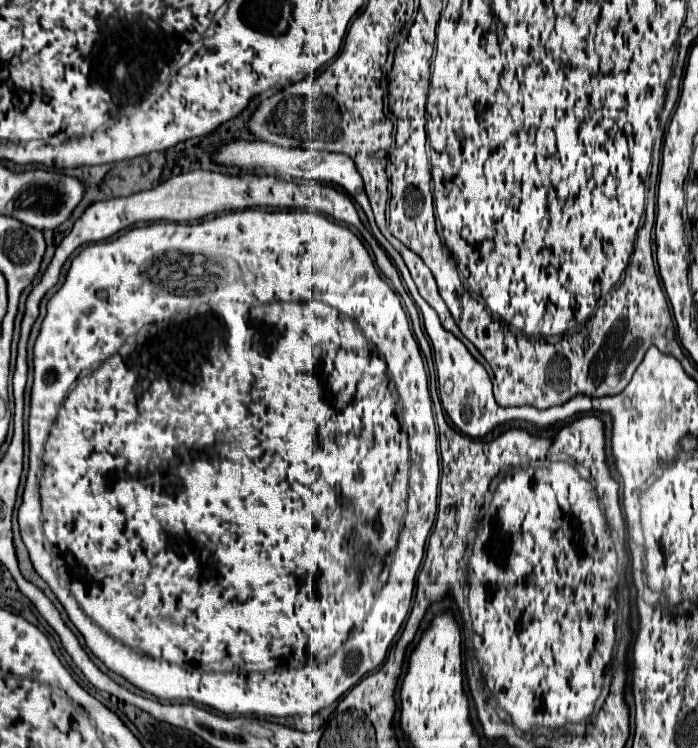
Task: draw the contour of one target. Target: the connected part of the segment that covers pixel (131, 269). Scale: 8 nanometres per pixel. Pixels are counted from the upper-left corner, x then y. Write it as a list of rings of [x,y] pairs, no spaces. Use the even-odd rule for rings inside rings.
[[[247,208],[229,212],[229,214],[219,214],[213,220],[203,220],[203,222],[195,222],[195,224],[157,222],[157,224],[149,224],[149,226],[139,226],[139,228],[127,230],[125,234],[121,234],[113,240],[89,244],[71,260],[71,266],[67,270],[63,286],[47,302],[47,314],[41,322],[39,336],[37,336],[35,346],[33,346],[33,366],[35,366],[35,374],[33,374],[31,406],[29,406],[29,474],[27,474],[27,482],[25,482],[25,490],[23,490],[23,502],[21,502],[19,512],[17,512],[17,520],[19,520],[23,544],[29,550],[29,556],[31,556],[31,562],[33,562],[37,574],[49,584],[49,588],[53,590],[57,600],[63,604],[69,620],[83,634],[89,650],[111,672],[123,676],[129,684],[137,686],[139,690],[143,690],[147,694],[153,694],[159,700],[197,702],[197,704],[215,708],[225,715],[297,715],[305,717],[304,731],[318,730],[326,721],[315,721],[313,719],[315,714],[319,710],[331,706],[335,700],[339,700],[365,674],[379,668],[383,664],[383,660],[387,658],[389,646],[391,646],[395,634],[399,632],[399,628],[401,628],[401,624],[409,612],[409,604],[411,604],[411,596],[413,596],[413,588],[415,588],[415,576],[417,576],[417,570],[419,570],[421,560],[423,560],[425,542],[427,542],[431,528],[433,528],[433,522],[435,522],[437,496],[439,496],[437,430],[435,430],[435,422],[433,422],[433,414],[431,414],[431,396],[429,396],[423,356],[421,356],[417,340],[411,334],[409,320],[401,308],[399,296],[391,290],[391,286],[385,280],[379,278],[379,270],[375,268],[375,264],[373,264],[367,248],[361,244],[361,240],[349,228],[331,222],[329,218],[325,218],[319,212],[299,209],[267,212],[267,210],[260,208]],[[199,256],[207,256],[207,264],[203,264],[203,268],[199,264]],[[215,280],[243,282],[245,288],[251,288],[251,296],[255,296],[255,300],[259,300],[259,304],[243,304],[243,308],[239,308],[239,316],[221,316],[221,318],[217,318],[217,322],[207,324],[207,320],[211,320],[211,316],[207,316],[207,312],[197,310],[199,308],[199,296],[195,296],[195,292],[207,290]],[[87,312],[99,314],[99,334],[77,334],[77,328],[81,326],[79,316],[87,316]],[[129,336],[135,336],[135,340],[133,340],[133,344],[125,346],[123,362],[105,362],[107,358],[117,356],[119,348],[125,344],[125,340]],[[193,338],[199,340],[199,360],[191,360],[191,356],[187,356],[187,360],[167,360],[167,356],[171,358],[171,354],[175,354],[175,352],[183,354],[183,350],[187,350],[187,346]]]

